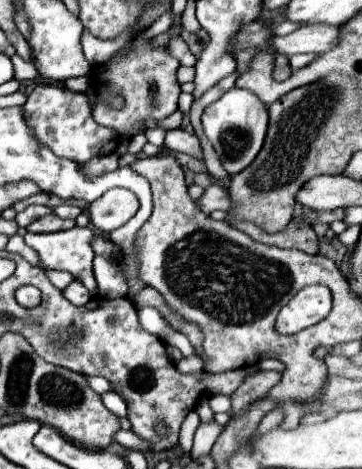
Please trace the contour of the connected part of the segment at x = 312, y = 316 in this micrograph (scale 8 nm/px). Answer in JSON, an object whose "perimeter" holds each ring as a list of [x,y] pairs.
{"perimeter":[[[322,284],[304,286],[278,314],[276,330],[280,334],[296,334],[318,324],[332,310],[332,294]]]}

